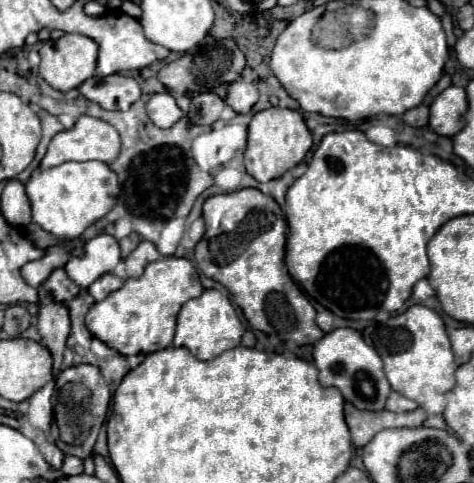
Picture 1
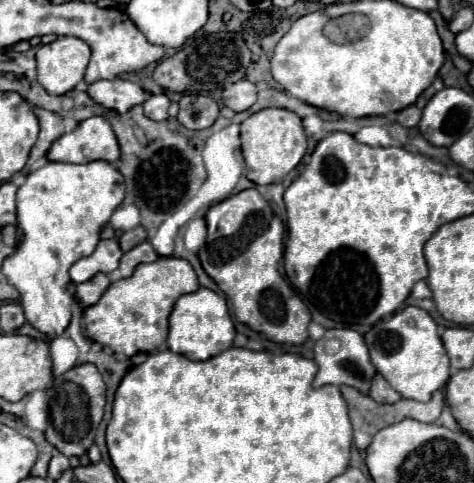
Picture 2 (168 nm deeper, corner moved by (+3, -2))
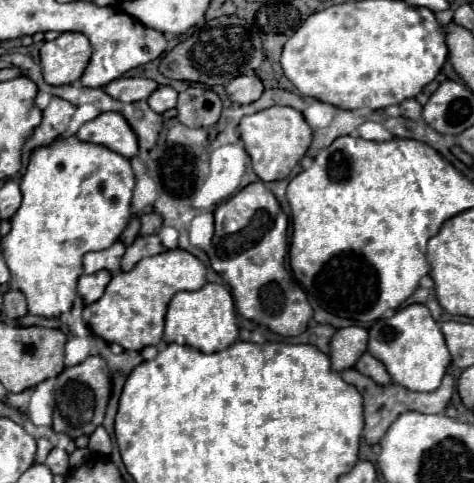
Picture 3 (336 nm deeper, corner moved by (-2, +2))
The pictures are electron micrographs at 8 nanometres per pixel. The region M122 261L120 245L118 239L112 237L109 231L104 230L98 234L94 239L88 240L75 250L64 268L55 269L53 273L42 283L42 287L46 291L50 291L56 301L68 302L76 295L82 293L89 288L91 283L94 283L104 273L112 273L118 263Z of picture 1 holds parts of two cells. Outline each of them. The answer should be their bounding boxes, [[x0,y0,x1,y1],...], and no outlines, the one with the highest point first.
[[64,230,122,291],[42,268,83,303]]

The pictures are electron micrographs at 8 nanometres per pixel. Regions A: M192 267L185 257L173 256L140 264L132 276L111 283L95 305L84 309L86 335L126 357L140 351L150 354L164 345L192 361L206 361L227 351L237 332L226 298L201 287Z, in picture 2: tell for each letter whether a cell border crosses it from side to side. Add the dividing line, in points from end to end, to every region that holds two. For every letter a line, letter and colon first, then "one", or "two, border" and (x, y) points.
A: two, border (200, 288), (183, 294), (174, 303), (168, 317), (168, 331), (165, 344)

